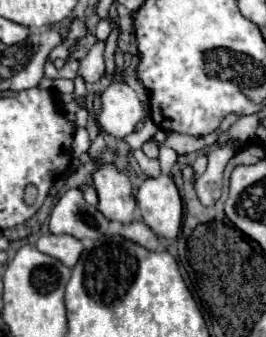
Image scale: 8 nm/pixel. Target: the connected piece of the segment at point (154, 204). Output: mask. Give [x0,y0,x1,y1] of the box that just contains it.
[136,175,182,239]

